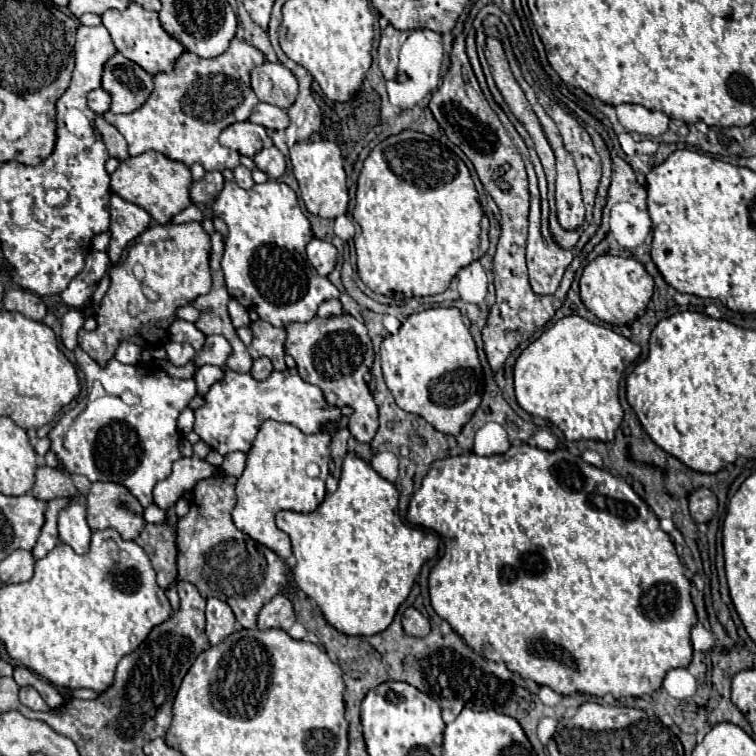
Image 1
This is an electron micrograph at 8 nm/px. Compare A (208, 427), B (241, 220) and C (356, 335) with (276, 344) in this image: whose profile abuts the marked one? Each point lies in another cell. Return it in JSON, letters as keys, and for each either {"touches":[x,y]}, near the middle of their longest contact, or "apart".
{"A":{"touches":[280,371]},"B":{"touches":[271,324]},"C":{"touches":[285,340]}}

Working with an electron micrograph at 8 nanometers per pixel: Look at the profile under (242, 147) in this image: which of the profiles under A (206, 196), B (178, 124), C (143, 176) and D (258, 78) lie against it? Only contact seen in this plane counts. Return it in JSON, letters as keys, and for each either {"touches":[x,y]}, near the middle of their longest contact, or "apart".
{"A":"apart","B":{"touches":[227,146]},"C":"apart","D":"apart"}

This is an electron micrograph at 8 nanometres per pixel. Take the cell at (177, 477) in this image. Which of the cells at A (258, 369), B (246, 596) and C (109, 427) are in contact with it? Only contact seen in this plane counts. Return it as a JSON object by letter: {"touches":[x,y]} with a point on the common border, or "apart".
{"A":"apart","B":{"touches":[203,479]},"C":{"touches":[164,478]}}

